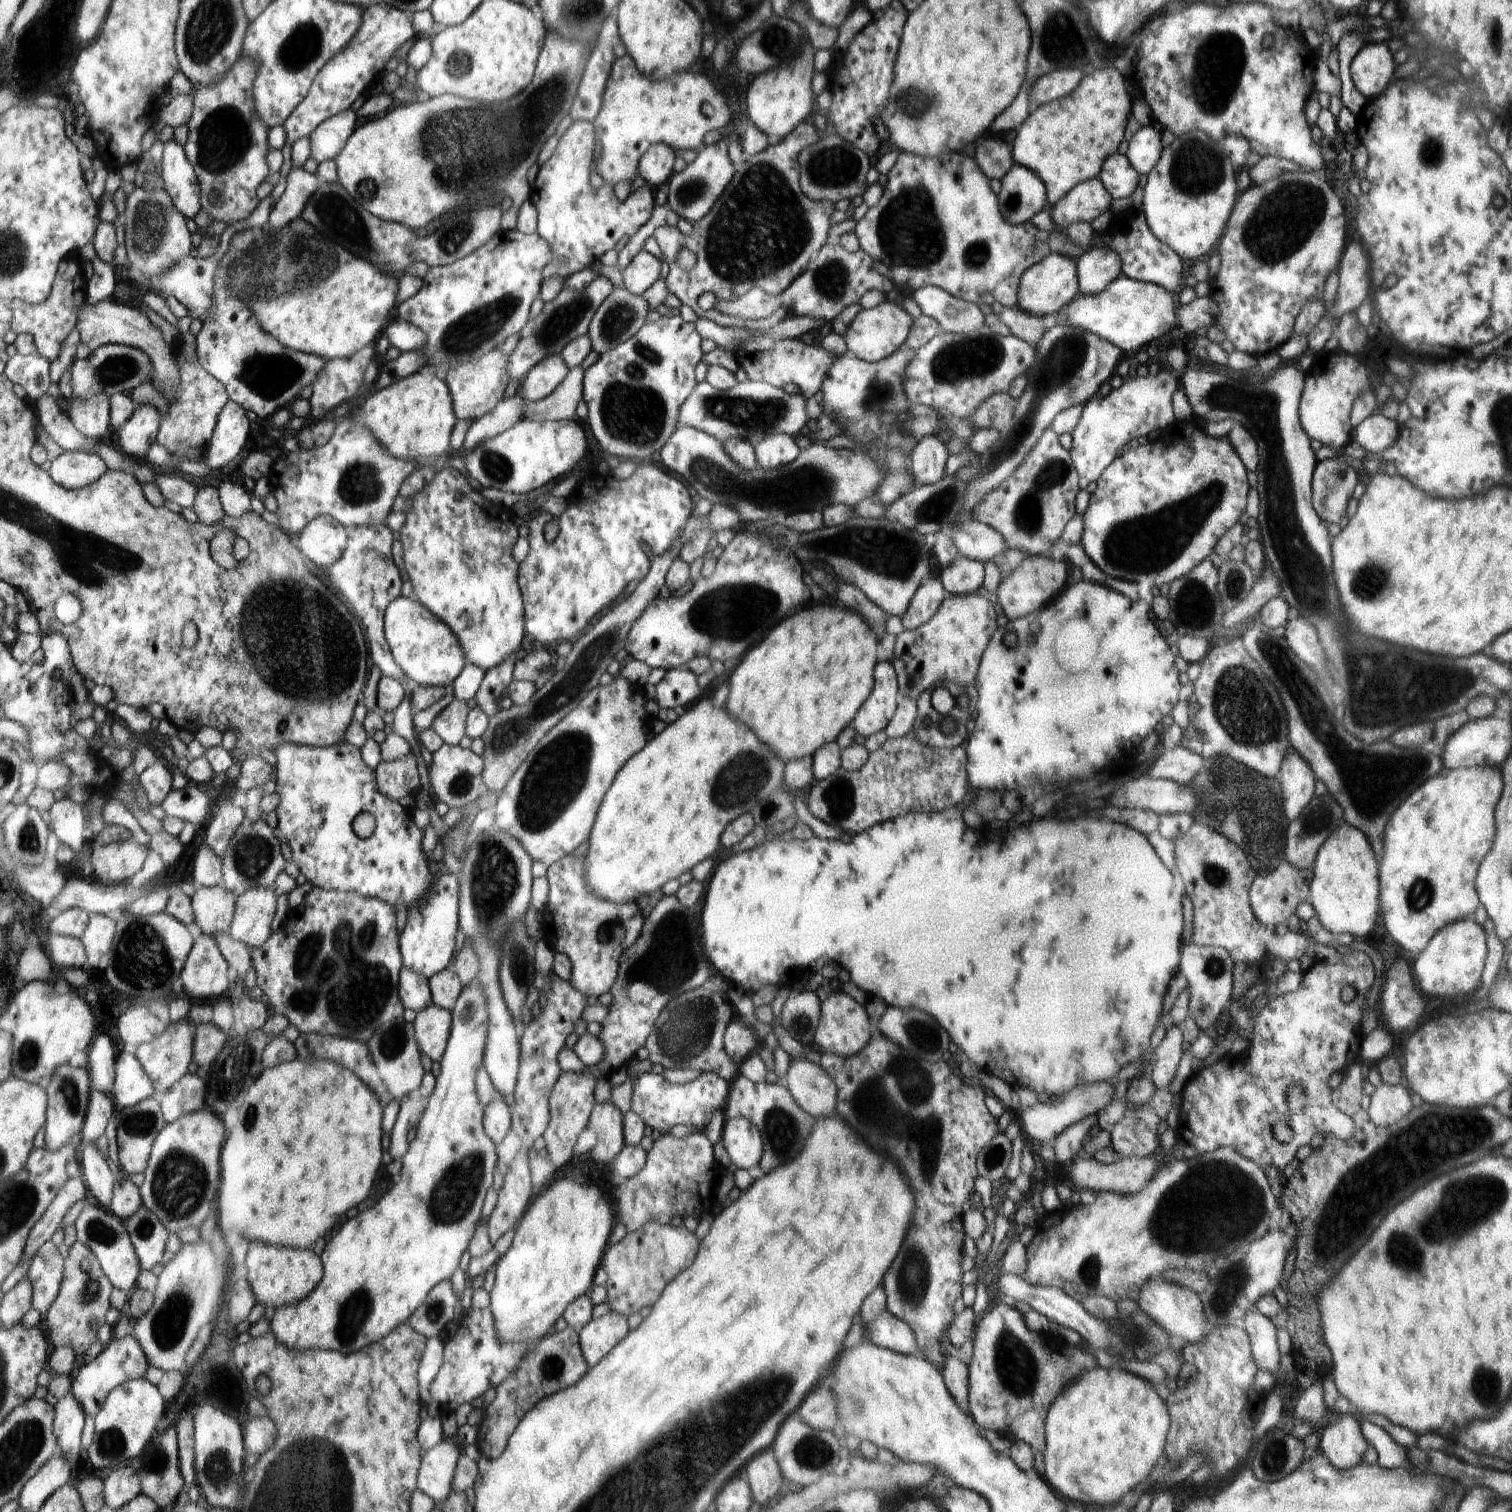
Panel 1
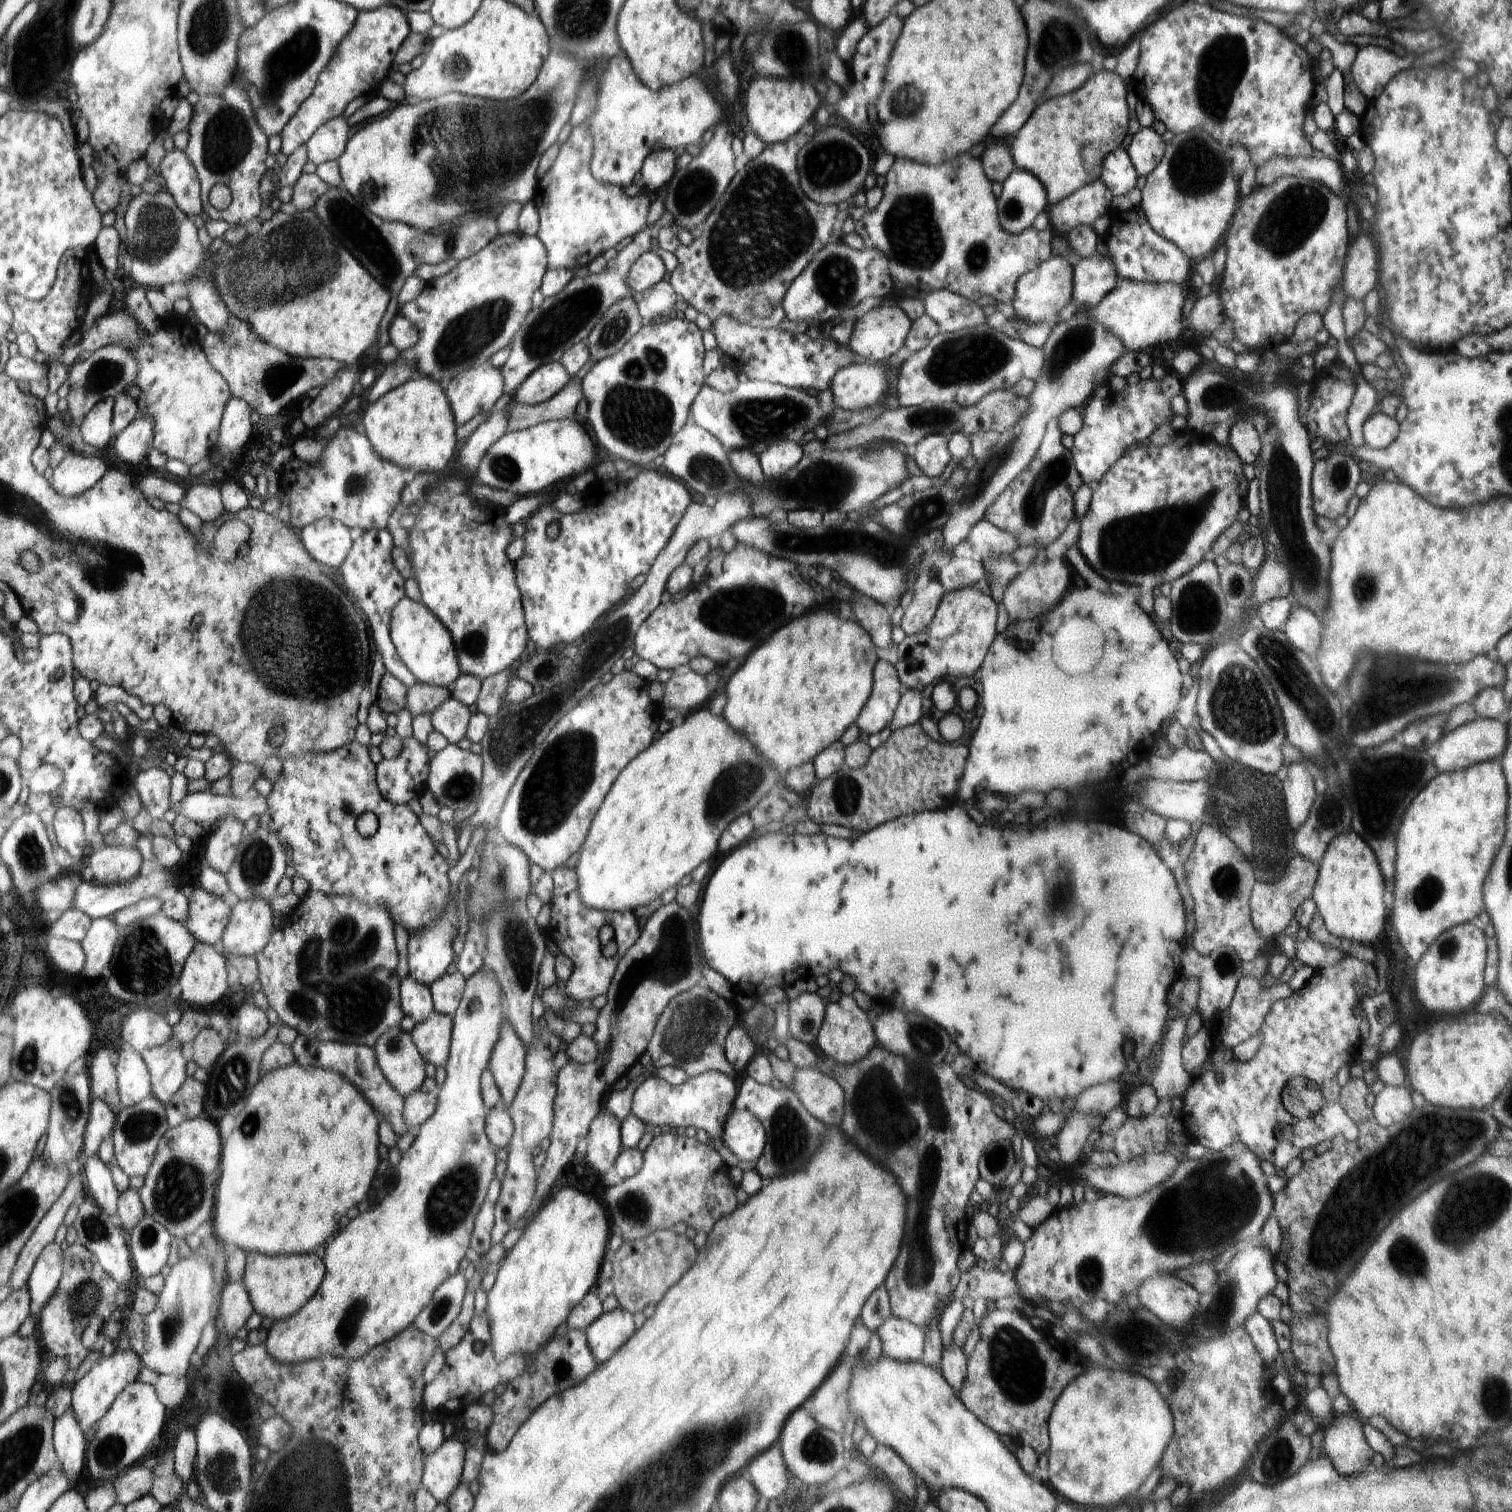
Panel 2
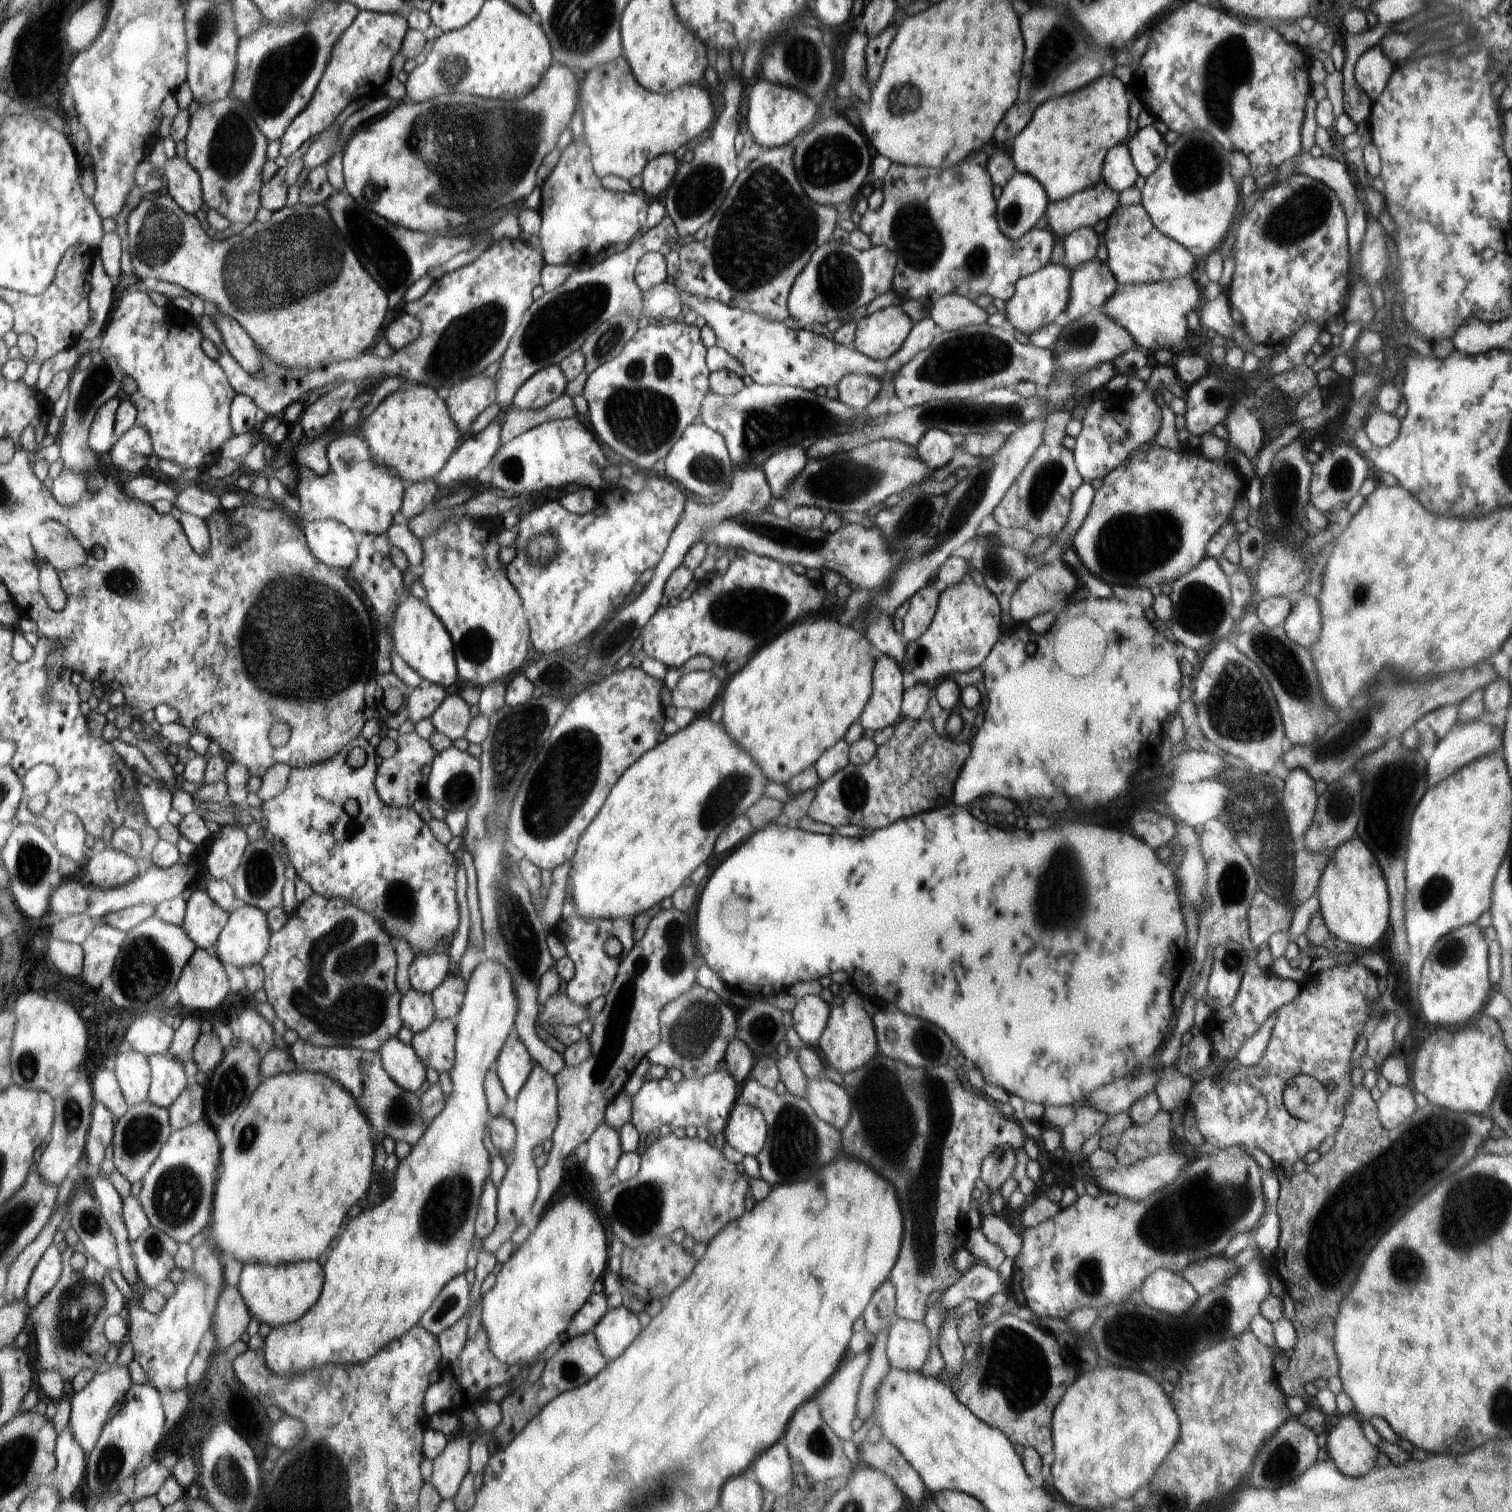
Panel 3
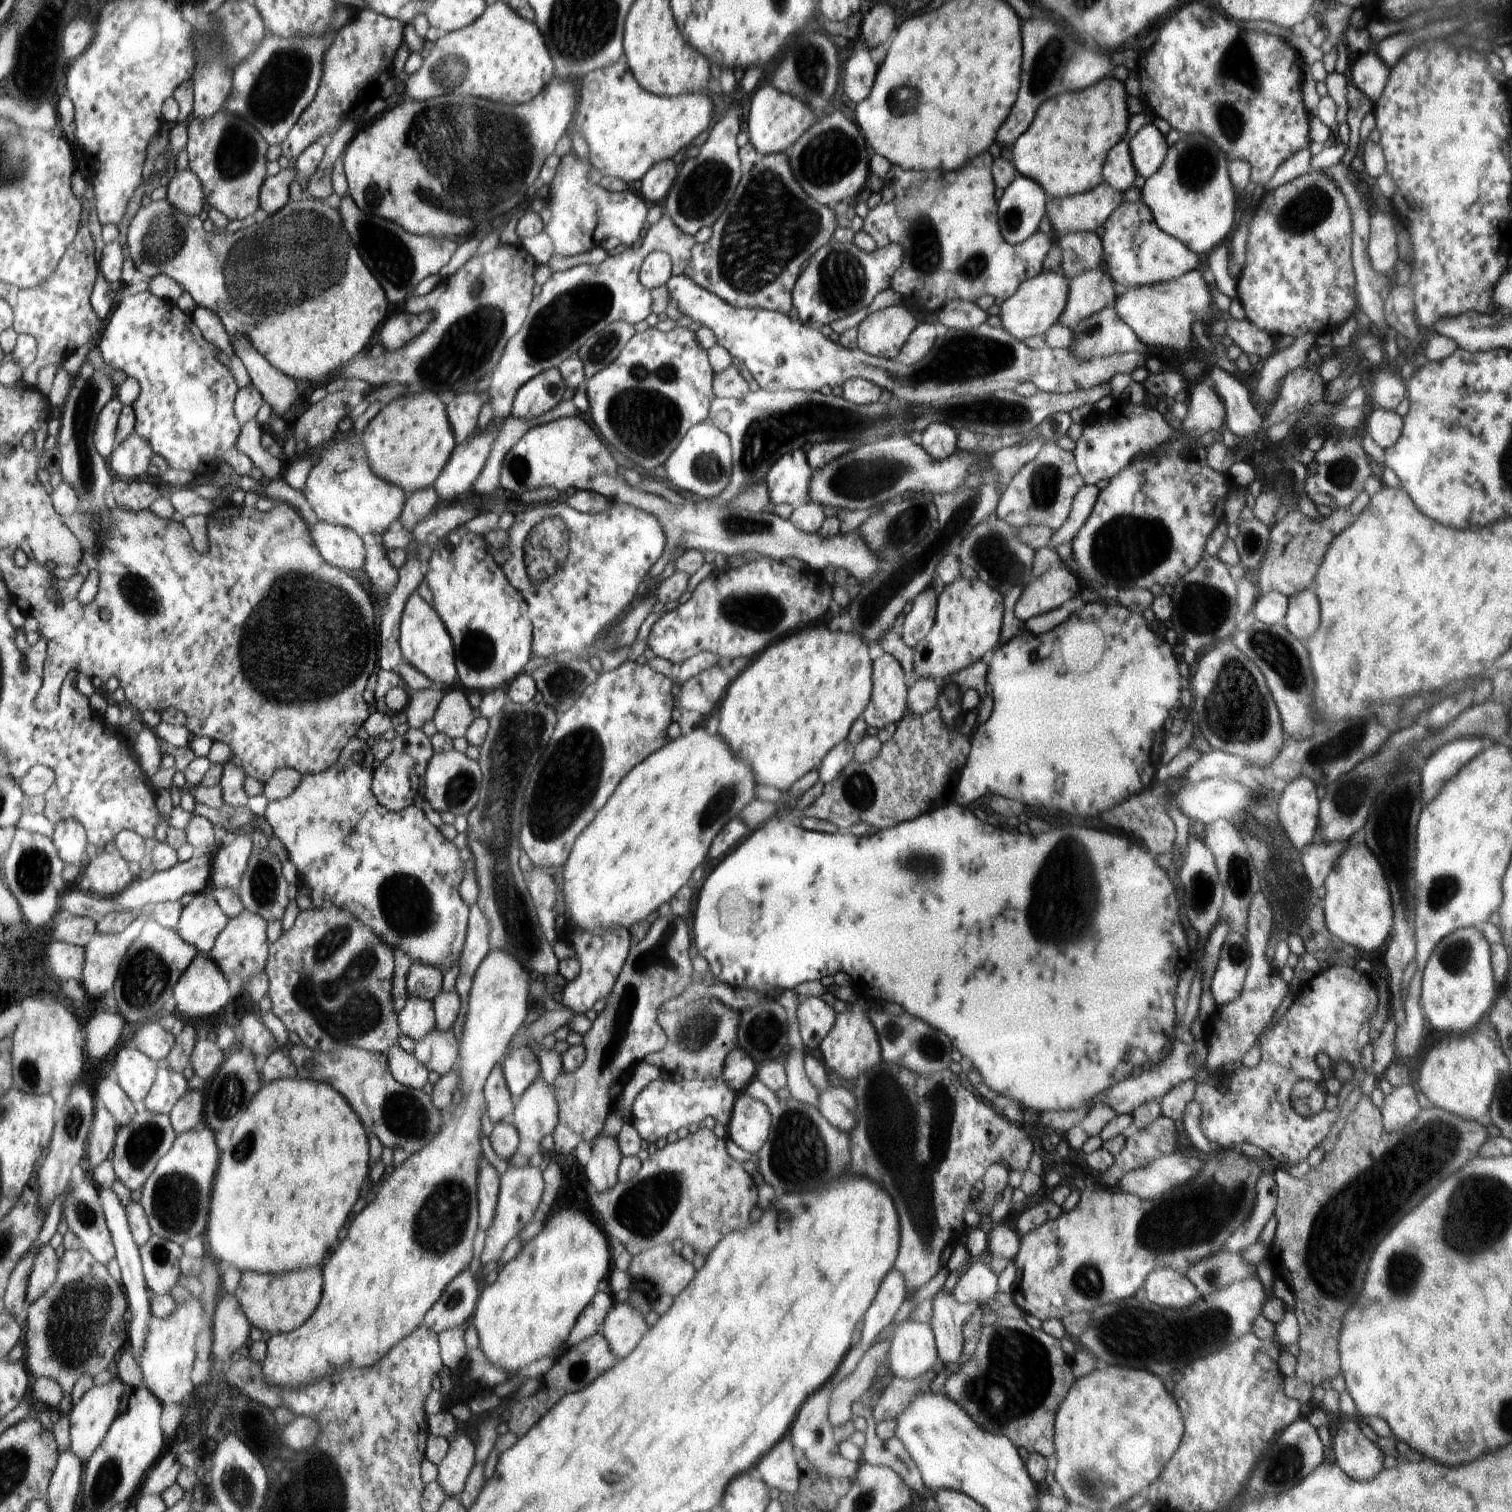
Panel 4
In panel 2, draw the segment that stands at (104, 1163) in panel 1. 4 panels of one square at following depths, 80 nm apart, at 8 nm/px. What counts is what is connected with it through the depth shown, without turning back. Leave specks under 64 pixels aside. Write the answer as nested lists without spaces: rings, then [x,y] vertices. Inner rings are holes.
[[[100,1157],[89,1159],[86,1164],[86,1176],[89,1190],[96,1202],[114,1219],[118,1220],[120,1190],[114,1182],[112,1169]]]

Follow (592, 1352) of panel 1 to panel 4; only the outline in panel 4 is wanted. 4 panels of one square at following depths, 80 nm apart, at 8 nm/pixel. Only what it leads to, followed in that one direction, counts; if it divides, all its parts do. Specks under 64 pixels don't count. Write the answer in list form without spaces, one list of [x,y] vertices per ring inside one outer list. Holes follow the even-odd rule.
[[[628,1302],[614,1304],[606,1315],[601,1330],[619,1358],[630,1355],[648,1331],[644,1316]]]

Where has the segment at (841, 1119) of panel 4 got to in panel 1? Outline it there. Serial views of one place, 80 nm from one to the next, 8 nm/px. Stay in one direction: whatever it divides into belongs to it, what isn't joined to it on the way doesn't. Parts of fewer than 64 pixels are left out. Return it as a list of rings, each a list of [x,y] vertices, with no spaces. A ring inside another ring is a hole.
[[[808,1059],[791,1060],[787,1070],[791,1095],[816,1118],[832,1116],[837,1108],[837,1084],[821,1067]]]

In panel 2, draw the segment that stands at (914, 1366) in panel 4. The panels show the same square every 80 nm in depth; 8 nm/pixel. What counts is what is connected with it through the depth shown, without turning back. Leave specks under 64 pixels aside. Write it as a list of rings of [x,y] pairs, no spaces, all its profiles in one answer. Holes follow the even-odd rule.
[[[891,1316],[876,1330],[883,1343],[883,1355],[902,1362],[922,1362],[926,1354],[925,1329]]]

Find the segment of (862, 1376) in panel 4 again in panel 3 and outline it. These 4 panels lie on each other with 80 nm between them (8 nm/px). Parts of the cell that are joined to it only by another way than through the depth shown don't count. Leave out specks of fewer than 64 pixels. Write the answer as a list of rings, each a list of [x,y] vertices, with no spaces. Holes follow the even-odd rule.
[[[870,1351],[859,1355],[849,1353],[844,1366],[818,1397],[824,1420],[832,1430],[847,1441],[851,1440],[854,1433],[850,1424],[856,1417],[858,1390],[868,1362],[870,1362]]]

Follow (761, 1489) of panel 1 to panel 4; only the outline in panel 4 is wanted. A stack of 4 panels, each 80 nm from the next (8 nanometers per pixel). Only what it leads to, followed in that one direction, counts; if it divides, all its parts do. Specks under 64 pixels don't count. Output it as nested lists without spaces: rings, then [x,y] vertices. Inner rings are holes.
[[[784,1439],[776,1443],[766,1456],[757,1464],[755,1473],[770,1487],[780,1492],[796,1494],[801,1477],[798,1468],[799,1454],[794,1450],[792,1441]]]

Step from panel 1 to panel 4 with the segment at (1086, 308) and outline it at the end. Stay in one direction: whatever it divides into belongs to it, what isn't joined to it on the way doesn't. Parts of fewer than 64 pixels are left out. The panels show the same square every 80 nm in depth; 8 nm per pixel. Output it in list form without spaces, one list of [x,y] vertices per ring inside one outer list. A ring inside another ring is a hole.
[[[1197,269],[1183,274],[1173,281],[1126,287],[1126,292],[1115,300],[1118,316],[1133,328],[1136,336],[1149,347],[1184,348],[1193,338],[1192,324],[1203,324],[1214,320],[1213,289]]]

